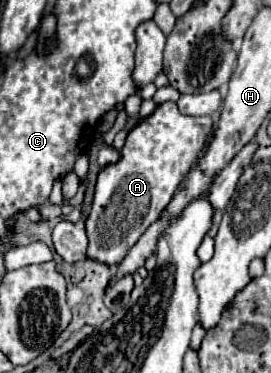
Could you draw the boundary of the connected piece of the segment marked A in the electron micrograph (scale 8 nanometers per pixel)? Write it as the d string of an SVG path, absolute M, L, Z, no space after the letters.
M165 102L157 106L157 110L141 120L127 136L125 146L121 150L121 160L115 164L107 164L99 176L97 176L97 186L95 186L95 198L91 204L91 212L87 216L87 258L95 262L103 262L107 266L119 266L131 246L141 238L141 234L159 218L159 214L165 210L165 206L171 202L175 190L179 188L183 176L189 172L191 164L203 150L203 136L211 132L213 118L211 116L183 116L177 110L175 102Z

